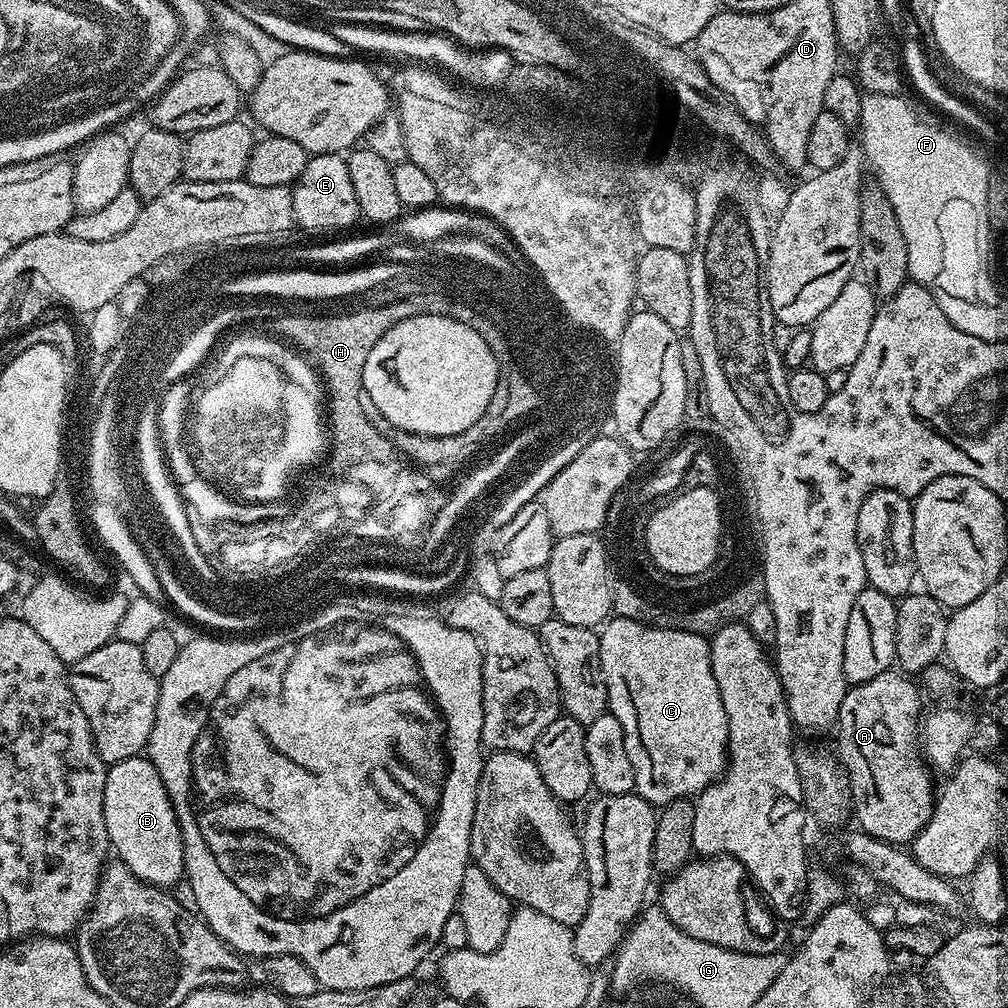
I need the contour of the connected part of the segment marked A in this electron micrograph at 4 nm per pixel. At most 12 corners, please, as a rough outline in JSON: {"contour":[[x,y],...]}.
{"contour":[[889,670],[835,725],[859,831],[908,846],[932,817],[921,689]]}

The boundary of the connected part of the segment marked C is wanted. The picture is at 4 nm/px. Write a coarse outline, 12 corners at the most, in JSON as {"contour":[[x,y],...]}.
{"contour":[[609,619],[608,711],[636,795],[699,796],[728,763],[696,632]]}

